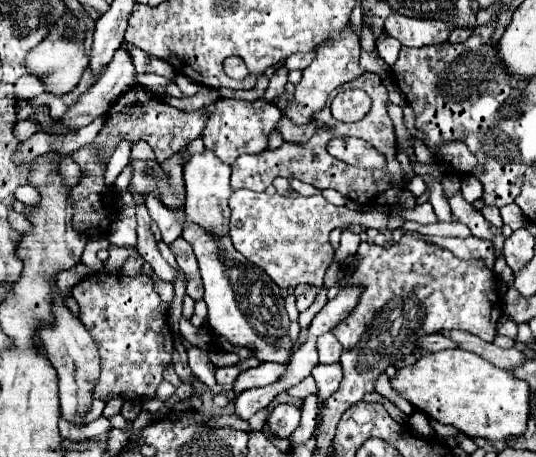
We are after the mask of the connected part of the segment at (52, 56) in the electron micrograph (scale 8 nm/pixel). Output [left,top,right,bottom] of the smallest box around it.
[26,18,88,94]

